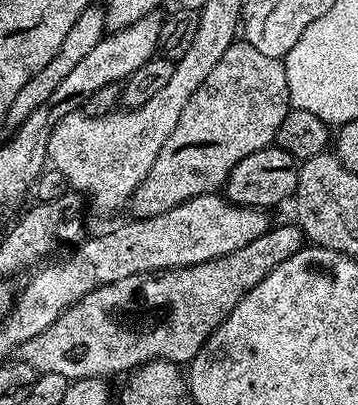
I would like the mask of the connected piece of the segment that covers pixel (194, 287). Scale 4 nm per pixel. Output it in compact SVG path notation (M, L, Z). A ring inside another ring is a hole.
M289 221L282 227L270 226L251 245L243 245L243 249L235 249L235 253L227 253L223 257L215 257L211 261L203 261L199 265L176 267L170 271L155 271L152 275L136 275L123 277L123 281L111 281L111 285L97 287L87 293L75 305L71 305L43 333L31 337L19 348L20 362L26 363L37 375L59 373L59 377L70 381L75 379L92 379L100 376L101 371L117 373L132 372L143 363L156 359L166 359L168 363L187 365L199 353L199 349L207 341L207 337L221 322L228 317L231 309L242 297L271 269L283 265L287 257L300 251L303 246L303 232L296 222Z

